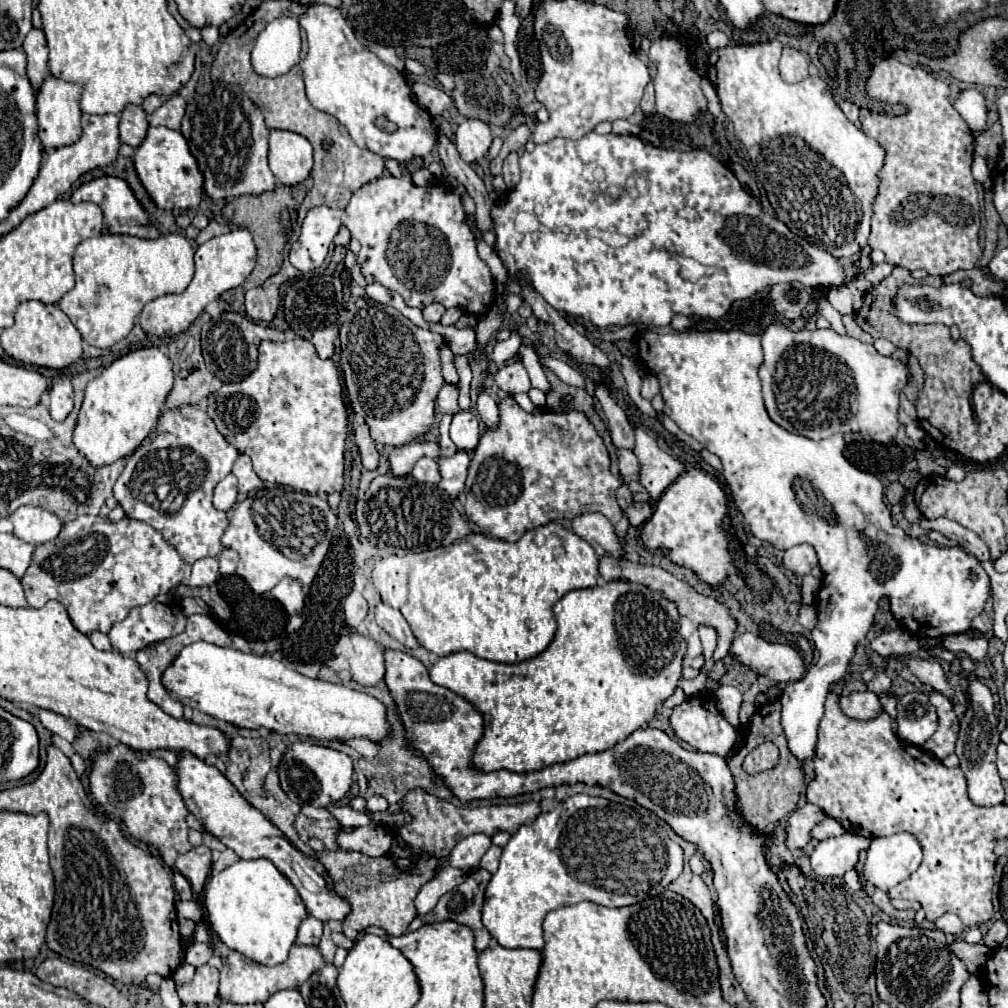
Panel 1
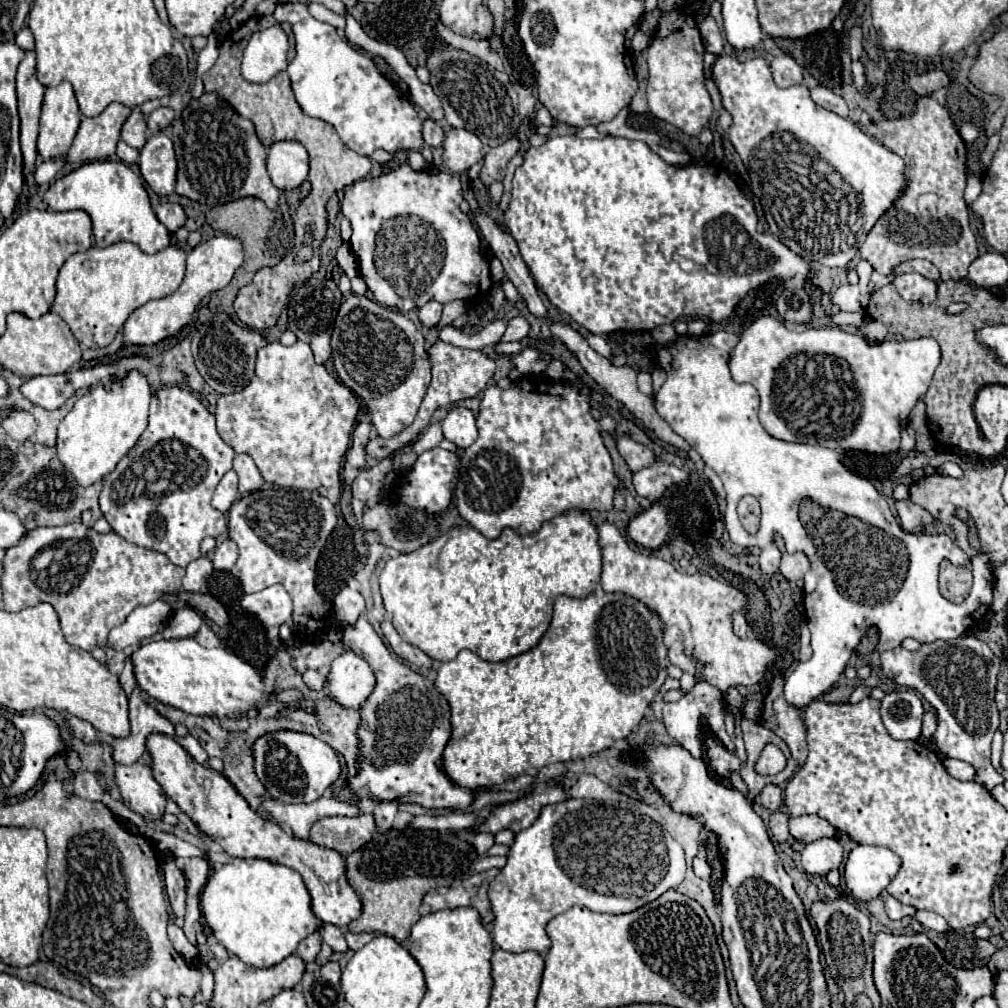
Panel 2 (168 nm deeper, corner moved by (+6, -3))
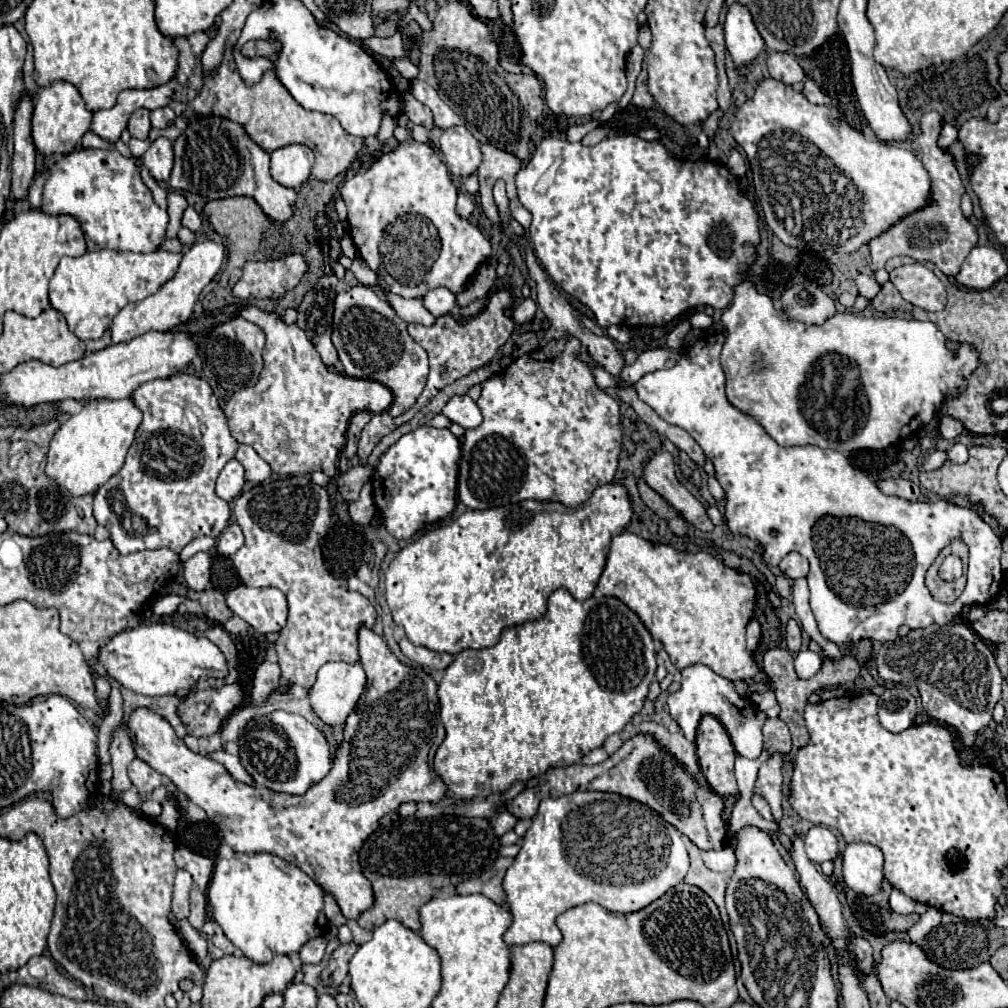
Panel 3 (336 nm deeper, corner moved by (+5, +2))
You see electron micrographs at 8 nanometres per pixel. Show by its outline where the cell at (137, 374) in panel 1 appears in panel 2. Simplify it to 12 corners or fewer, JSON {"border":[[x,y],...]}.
{"border":[[131,370],[81,396],[57,428],[79,486],[115,470],[147,428],[151,388]]}

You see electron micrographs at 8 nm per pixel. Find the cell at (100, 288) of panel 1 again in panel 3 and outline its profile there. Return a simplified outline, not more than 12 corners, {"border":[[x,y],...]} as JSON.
{"border":[[182,253],[64,257],[50,303],[78,339],[154,295]]}

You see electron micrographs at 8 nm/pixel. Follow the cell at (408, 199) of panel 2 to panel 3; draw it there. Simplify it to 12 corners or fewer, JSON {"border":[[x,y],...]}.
{"border":[[414,139],[346,179],[350,237],[404,299],[492,255]]}

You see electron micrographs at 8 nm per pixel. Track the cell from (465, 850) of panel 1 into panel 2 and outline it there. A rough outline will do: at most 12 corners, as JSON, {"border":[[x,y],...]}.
{"border":[[479,832],[473,836],[473,846],[483,856],[495,842],[493,834]]}

